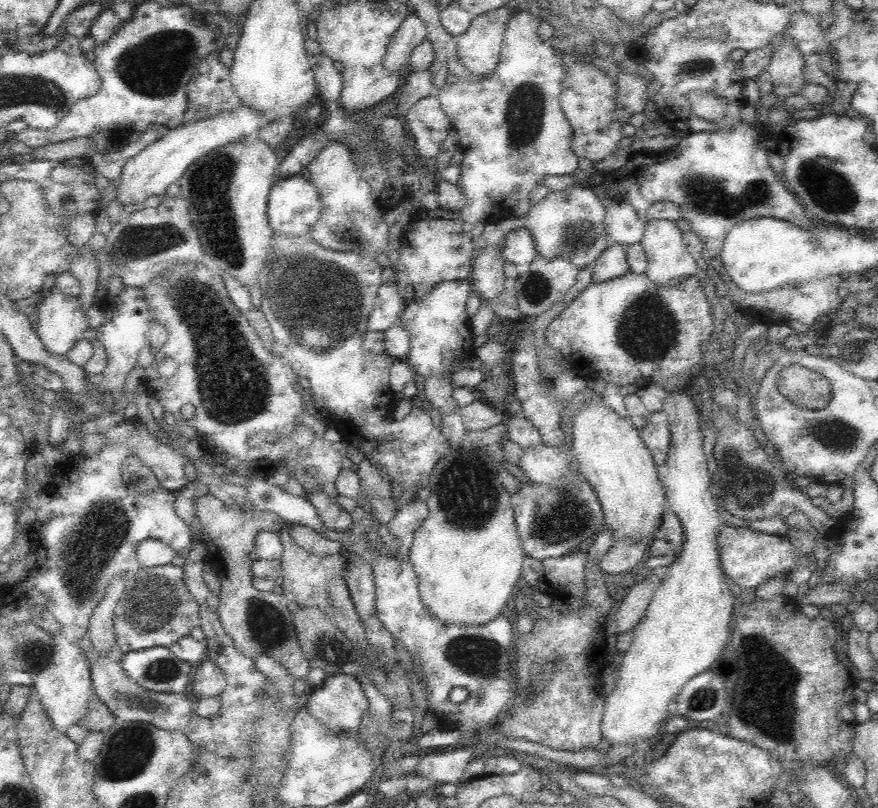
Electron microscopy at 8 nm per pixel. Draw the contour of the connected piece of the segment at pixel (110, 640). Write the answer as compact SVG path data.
M115 579L109 585L104 599L100 600L90 620L87 635L92 647L100 656L108 656L116 648L117 640L113 630L114 610L125 590L126 579Z

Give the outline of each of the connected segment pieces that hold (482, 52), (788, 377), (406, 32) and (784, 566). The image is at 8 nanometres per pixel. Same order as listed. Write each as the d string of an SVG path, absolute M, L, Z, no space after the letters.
M504 6L475 16L471 20L469 27L456 37L457 51L454 54L473 78L488 76L492 74L493 70L496 70L500 60L507 22L510 20L513 12L514 9Z
M792 365L780 370L777 388L795 405L818 410L829 406L835 386L822 373Z
M410 12L392 35L382 59L382 67L390 74L397 74L409 62L411 52L426 36L424 23L417 14Z
M724 520L721 522L717 535L718 555L724 574L741 588L756 590L766 578L788 574L796 568L801 551L793 546L787 535L769 534L738 527Z

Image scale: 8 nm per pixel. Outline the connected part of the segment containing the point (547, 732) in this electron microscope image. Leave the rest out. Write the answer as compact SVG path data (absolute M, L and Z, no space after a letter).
M605 527L593 540L594 544L586 551L588 554L586 570L584 570L586 596L579 601L582 606L570 608L566 612L549 610L546 613L538 613L532 632L514 636L513 644L518 654L516 670L514 670L516 690L514 690L514 700L510 702L493 726L499 736L525 738L550 748L572 751L594 748L602 742L601 722L603 709L608 700L608 696L602 692L603 671L610 661L603 625L614 600L606 590L606 574L601 570L600 564L604 554L612 548L615 541L612 533Z

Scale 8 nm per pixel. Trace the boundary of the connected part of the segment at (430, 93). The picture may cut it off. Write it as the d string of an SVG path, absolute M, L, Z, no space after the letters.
M421 70L421 72L412 71L406 78L405 83L399 88L399 104L396 112L407 116L408 110L419 102L422 98L435 97L437 89L434 89L432 83L432 73L430 70Z

